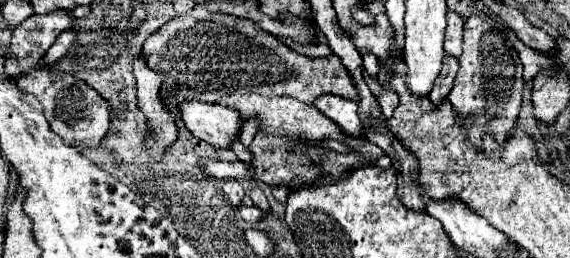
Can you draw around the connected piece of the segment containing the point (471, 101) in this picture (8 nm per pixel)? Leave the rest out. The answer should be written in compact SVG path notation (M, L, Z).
M471 16L463 28L463 56L459 58L459 72L449 102L457 116L465 118L465 132L475 150L483 148L483 136L489 134L497 144L505 144L509 132L515 128L523 102L523 64L515 48L497 36L493 26L481 16Z

